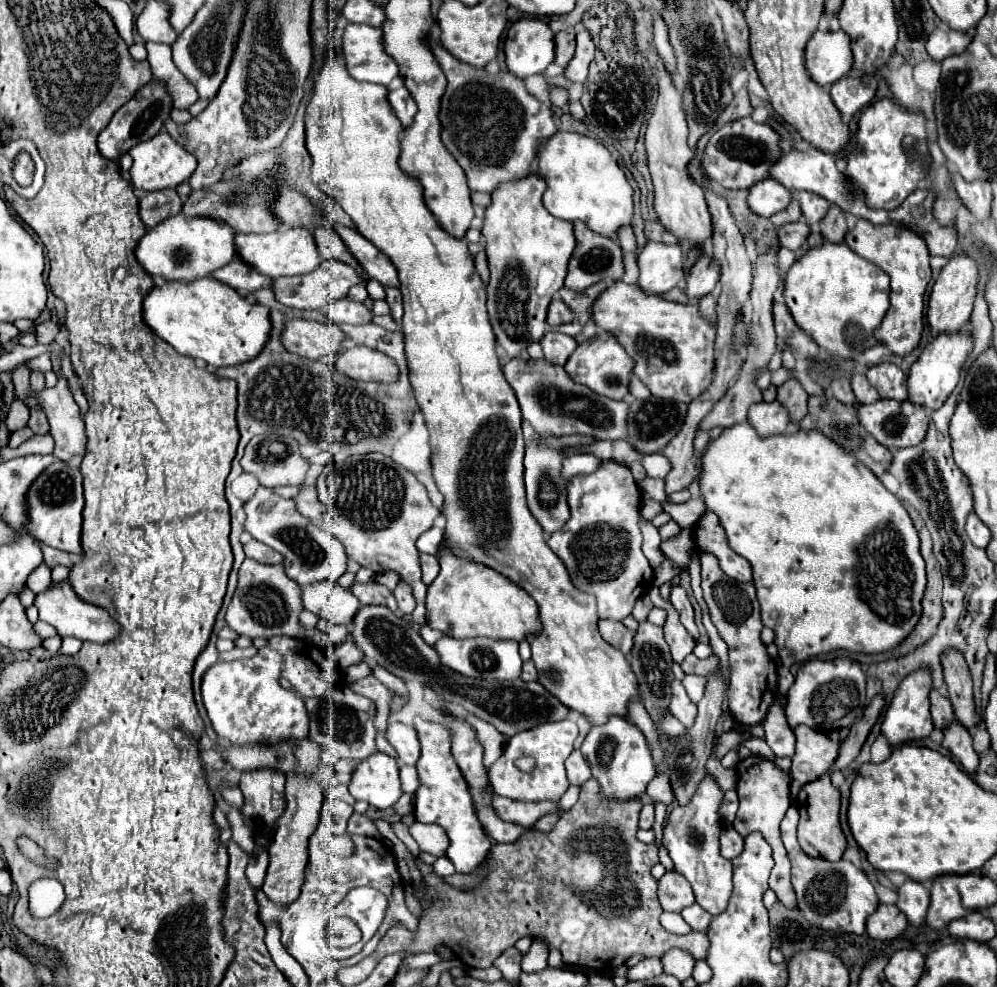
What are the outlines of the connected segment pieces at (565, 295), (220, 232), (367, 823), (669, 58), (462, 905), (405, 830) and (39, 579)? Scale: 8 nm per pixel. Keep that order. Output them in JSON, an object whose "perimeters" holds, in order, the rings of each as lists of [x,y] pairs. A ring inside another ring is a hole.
{"perimeters":[[[[599,281],[597,285],[591,285],[591,287],[587,287],[585,291],[573,291],[573,289],[563,287],[563,289],[559,289],[559,295],[561,295],[561,299],[569,305],[569,309],[577,315],[579,323],[583,325],[583,323],[589,321],[589,309],[591,309],[595,297],[597,297],[605,287],[607,287],[605,281]]],[[[179,213],[161,221],[161,225],[149,229],[137,243],[135,257],[143,265],[143,269],[149,271],[149,275],[161,277],[165,281],[193,281],[197,277],[213,273],[221,265],[227,265],[235,257],[233,237],[235,231],[223,221],[185,217],[183,213]]],[[[353,813],[353,817],[349,819],[349,825],[347,825],[347,833],[349,835],[367,835],[367,837],[379,837],[375,825],[371,823],[371,819],[367,815],[359,815],[359,813]]],[[[655,15],[655,19],[653,19],[653,41],[655,41],[657,53],[663,61],[663,65],[673,73],[675,71],[675,59],[673,59],[673,51],[669,45],[669,29],[659,15]]],[[[589,779],[585,785],[581,785],[581,795],[579,795],[579,801],[561,815],[561,819],[557,821],[557,825],[553,827],[551,833],[541,833],[541,831],[535,831],[531,829],[525,837],[521,837],[521,841],[513,843],[511,847],[509,845],[497,845],[493,849],[493,865],[495,869],[491,871],[491,875],[485,879],[485,885],[481,885],[479,889],[475,891],[459,891],[447,883],[443,883],[437,875],[427,875],[423,877],[423,889],[415,889],[413,887],[413,895],[419,899],[421,903],[421,917],[419,917],[419,929],[415,935],[407,935],[403,937],[401,941],[387,941],[387,935],[381,939],[377,951],[373,953],[373,957],[379,961],[383,955],[389,955],[389,953],[395,953],[395,951],[401,951],[405,945],[409,945],[413,941],[413,951],[415,953],[421,953],[421,951],[431,951],[437,943],[449,947],[463,963],[467,963],[469,967],[491,967],[493,962],[501,953],[515,945],[515,943],[525,937],[529,936],[532,939],[545,939],[549,943],[549,947],[557,947],[563,955],[563,963],[565,965],[579,965],[581,961],[581,955],[585,953],[585,967],[589,969],[597,969],[597,967],[603,967],[607,965],[609,971],[615,971],[617,967],[621,967],[631,955],[635,953],[641,953],[645,957],[661,957],[661,953],[669,951],[671,947],[681,947],[681,949],[687,949],[689,953],[693,953],[693,957],[697,959],[705,959],[705,953],[707,953],[707,947],[709,947],[709,939],[705,937],[705,933],[699,933],[699,931],[691,931],[687,935],[673,935],[669,931],[665,931],[659,923],[659,915],[663,913],[661,909],[661,903],[659,903],[659,897],[657,897],[657,881],[651,877],[651,867],[659,863],[659,855],[657,855],[657,847],[655,845],[645,845],[641,841],[635,839],[635,833],[637,833],[637,821],[639,821],[639,813],[643,809],[643,799],[641,797],[633,797],[629,801],[615,801],[615,799],[607,799],[603,793],[601,793],[601,785],[597,783],[597,779]]],[[[399,821],[399,823],[393,823],[393,831],[395,831],[395,835],[397,835],[397,837],[399,837],[403,843],[405,843],[405,847],[407,847],[407,849],[409,849],[409,851],[411,851],[415,857],[421,853],[419,845],[417,845],[417,843],[415,843],[415,839],[411,837],[409,827],[407,827],[405,823],[401,823],[401,821]]],[[[39,565],[37,571],[29,577],[27,587],[29,587],[33,593],[43,593],[43,591],[47,591],[47,589],[51,587],[51,571],[49,571],[49,567]]]]}

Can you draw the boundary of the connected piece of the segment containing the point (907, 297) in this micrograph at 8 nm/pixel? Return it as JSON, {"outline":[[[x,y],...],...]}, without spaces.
{"outline":[[[859,219],[855,227],[845,235],[845,243],[857,251],[861,257],[869,259],[877,267],[881,267],[891,277],[891,305],[875,329],[877,343],[889,347],[893,355],[907,355],[911,353],[925,329],[923,323],[923,299],[925,289],[931,281],[931,267],[929,267],[929,251],[925,241],[921,241],[913,231],[903,229],[901,225],[871,225],[865,219]]]}

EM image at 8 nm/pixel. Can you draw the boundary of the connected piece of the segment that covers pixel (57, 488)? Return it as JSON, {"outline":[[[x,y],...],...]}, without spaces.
{"outline":[[[53,461],[27,491],[27,531],[39,541],[69,553],[81,555],[81,511],[83,511],[83,477],[81,471],[63,461]]]}

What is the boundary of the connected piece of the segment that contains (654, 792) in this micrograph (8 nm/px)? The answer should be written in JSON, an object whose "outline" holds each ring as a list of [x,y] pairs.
{"outline":[[[657,773],[655,779],[647,785],[647,797],[649,801],[655,803],[663,803],[663,805],[671,805],[675,801],[673,791],[669,789],[669,777],[665,777],[665,773]]]}

